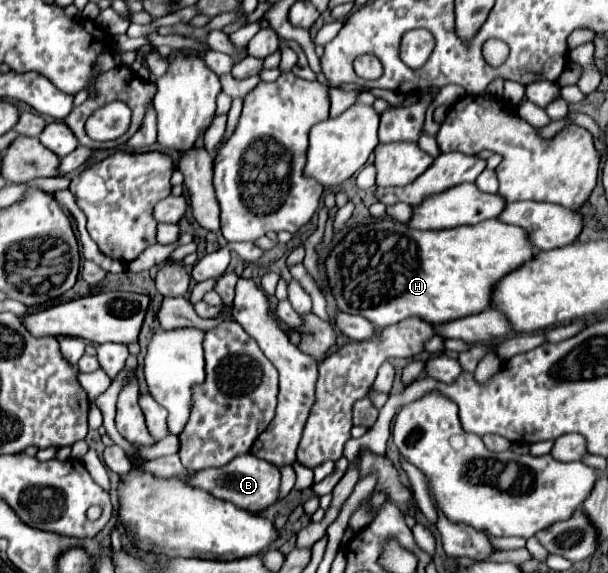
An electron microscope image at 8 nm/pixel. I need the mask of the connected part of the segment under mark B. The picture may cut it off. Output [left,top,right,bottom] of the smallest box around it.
[189,453,281,513]

